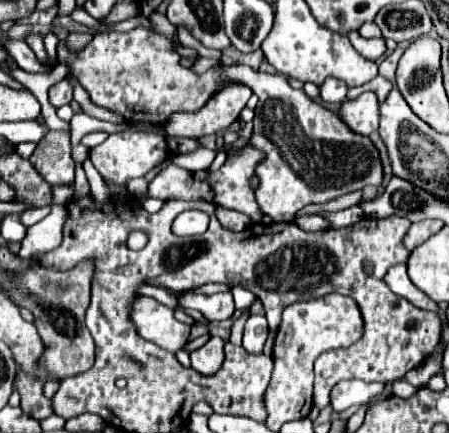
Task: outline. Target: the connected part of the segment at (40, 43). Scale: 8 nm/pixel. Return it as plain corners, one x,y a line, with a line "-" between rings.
28,34
28,36
24,38
24,42
32,48
32,52
34,52
36,58
38,58
38,62
50,70
50,68
52,68
52,62
50,62
50,58
48,58
48,54
46,54
44,38
42,38
40,34

